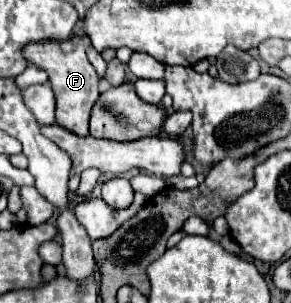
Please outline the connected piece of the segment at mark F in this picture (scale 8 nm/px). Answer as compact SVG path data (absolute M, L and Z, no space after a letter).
M74 36L68 40L30 42L22 50L24 50L24 58L30 64L42 66L42 70L48 74L50 86L56 96L56 122L60 122L60 126L72 130L74 134L88 136L88 118L90 118L90 110L100 94L98 92L100 78L86 58L82 38Z

